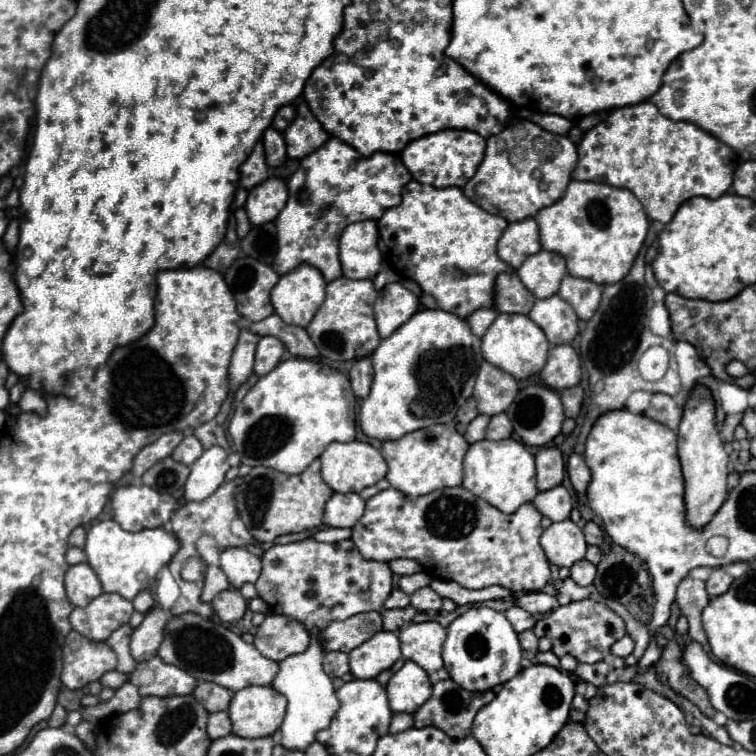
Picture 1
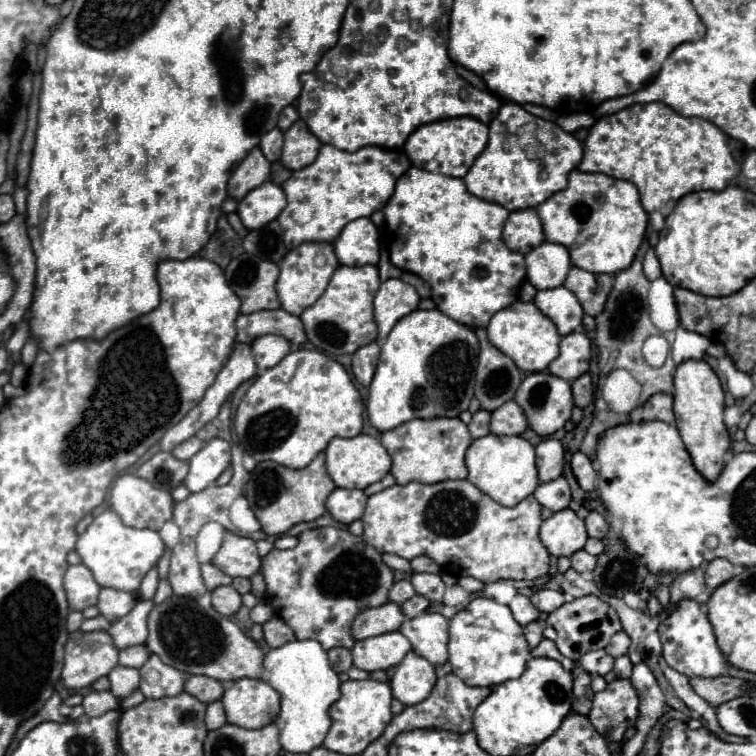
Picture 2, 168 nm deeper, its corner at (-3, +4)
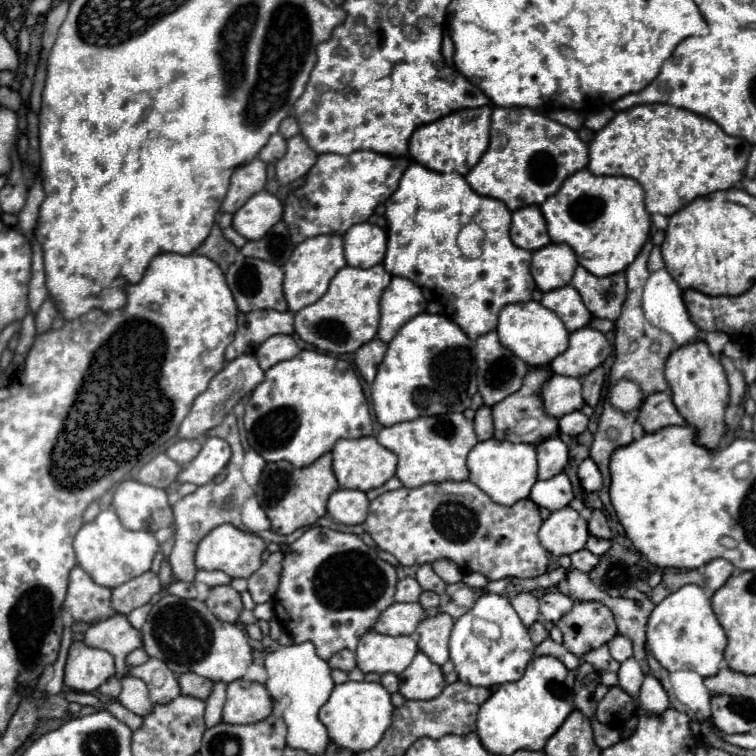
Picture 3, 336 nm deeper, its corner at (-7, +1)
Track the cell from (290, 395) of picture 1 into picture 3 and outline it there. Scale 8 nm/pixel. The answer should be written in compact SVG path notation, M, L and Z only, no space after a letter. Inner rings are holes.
M302 350L296 358L278 362L266 372L262 384L250 394L244 412L244 428L248 434L248 444L266 460L280 462L288 460L296 468L306 468L316 462L322 454L330 452L340 438L362 438L372 434L372 420L368 404L360 386L360 380L346 360L332 358L314 350Z

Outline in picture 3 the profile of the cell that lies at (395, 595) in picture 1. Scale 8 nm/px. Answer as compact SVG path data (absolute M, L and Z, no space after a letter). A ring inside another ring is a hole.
M404 578L404 580L398 580L398 586L396 586L396 596L394 600L396 602L418 602L422 594L422 588L420 584L416 582L416 578Z

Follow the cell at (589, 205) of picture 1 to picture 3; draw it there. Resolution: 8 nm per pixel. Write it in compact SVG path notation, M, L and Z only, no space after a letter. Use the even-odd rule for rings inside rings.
M580 170L562 184L560 192L550 196L542 206L540 206L546 224L548 224L548 234L552 242L568 244L576 256L578 264L584 266L588 272L594 276L612 276L628 268L632 260L638 256L640 248L644 246L648 234L650 234L650 214L644 204L644 188L626 176L596 176L590 170Z

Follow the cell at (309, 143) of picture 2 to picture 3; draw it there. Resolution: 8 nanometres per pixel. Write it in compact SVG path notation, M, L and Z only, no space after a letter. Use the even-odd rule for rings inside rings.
M296 134L288 140L288 152L276 162L276 178L282 186L288 186L302 178L316 162L318 154L306 144L302 134Z

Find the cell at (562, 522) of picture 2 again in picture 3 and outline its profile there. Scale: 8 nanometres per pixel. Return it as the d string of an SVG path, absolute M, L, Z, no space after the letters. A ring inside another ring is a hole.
M570 506L556 510L544 520L538 532L540 544L554 556L574 554L586 546L588 540L588 526L586 520L572 510Z

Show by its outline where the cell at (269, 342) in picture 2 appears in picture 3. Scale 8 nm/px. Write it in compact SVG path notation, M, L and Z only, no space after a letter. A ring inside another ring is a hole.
M278 334L278 336L272 336L272 338L268 338L266 342L262 342L258 346L256 358L260 362L260 368L268 370L268 368L272 368L278 362L294 358L298 352L300 352L300 348L298 348L298 344L294 342L292 336Z

